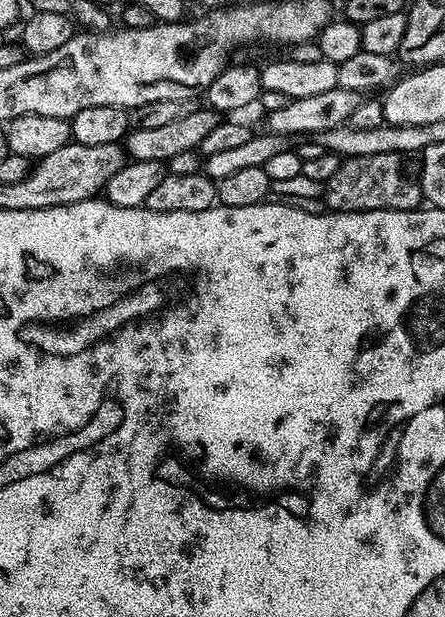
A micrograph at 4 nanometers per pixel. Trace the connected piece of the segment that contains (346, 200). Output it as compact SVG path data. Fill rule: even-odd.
M383 152L369 154L367 158L353 161L343 160L340 168L336 168L336 176L324 183L324 197L331 211L351 214L352 212L368 212L369 210L416 210L423 205L422 183L412 171L406 167L406 162L398 154Z

